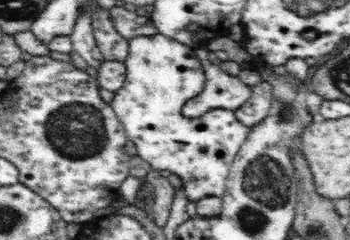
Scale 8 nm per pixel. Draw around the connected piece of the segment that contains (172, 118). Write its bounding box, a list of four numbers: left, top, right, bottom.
[109,32,251,201]

